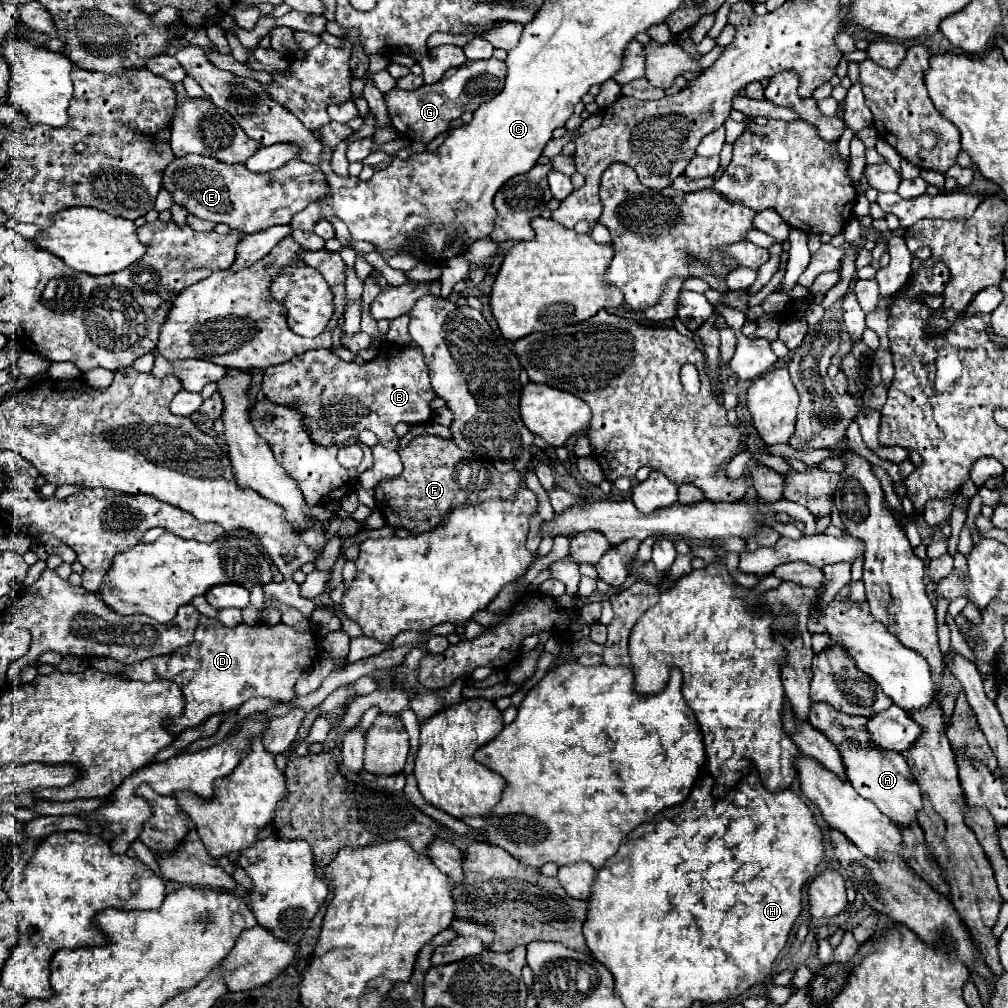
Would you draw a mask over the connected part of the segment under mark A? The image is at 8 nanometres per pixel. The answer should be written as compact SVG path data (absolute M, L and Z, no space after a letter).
M848 746L848 750L840 750L840 756L844 758L844 766L848 766L848 782L862 798L874 802L882 814L890 816L902 828L910 828L912 822L918 820L918 810L922 810L922 794L912 778L912 772L908 770L906 758L900 752L886 750L880 754L876 746L872 746L872 750L856 750L856 746Z

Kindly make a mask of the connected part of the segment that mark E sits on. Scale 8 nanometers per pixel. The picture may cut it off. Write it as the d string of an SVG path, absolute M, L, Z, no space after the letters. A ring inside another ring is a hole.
M196 154L174 158L164 170L162 186L170 190L174 202L184 206L190 214L210 222L224 222L230 228L236 228L244 234L254 234L272 228L276 224L290 224L294 214L302 212L310 202L320 200L328 190L324 172L316 170L316 166L308 166L308 163L300 159L292 159L279 169L264 174L252 174L244 168L244 164L224 164L224 162L216 162L214 158L204 158Z

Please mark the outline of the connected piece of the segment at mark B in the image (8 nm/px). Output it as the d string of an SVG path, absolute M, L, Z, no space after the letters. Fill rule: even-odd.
M392 346L388 354L380 352L364 366L344 362L332 350L308 350L284 364L270 366L264 372L262 392L276 404L298 406L306 414L308 432L320 444L342 444L360 430L372 430L392 450L394 426L398 422L426 424L432 418L430 402L436 398L424 354L412 346Z

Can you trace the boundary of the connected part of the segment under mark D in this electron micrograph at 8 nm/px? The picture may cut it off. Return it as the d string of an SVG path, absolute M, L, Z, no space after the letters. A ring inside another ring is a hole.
M202 616L190 646L176 650L176 654L134 662L124 668L124 674L144 682L164 678L180 686L186 698L186 708L176 722L168 722L168 730L180 734L186 728L196 728L212 714L236 710L254 696L290 702L294 698L296 680L310 670L316 656L318 645L312 632L300 632L282 622L276 626L266 626L262 622L248 626L242 622L236 628L228 628L214 618Z

